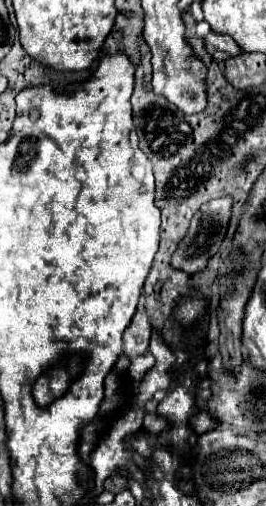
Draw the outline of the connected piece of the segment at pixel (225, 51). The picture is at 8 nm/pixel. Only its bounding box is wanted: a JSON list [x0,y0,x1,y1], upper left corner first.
[205,31,241,63]

